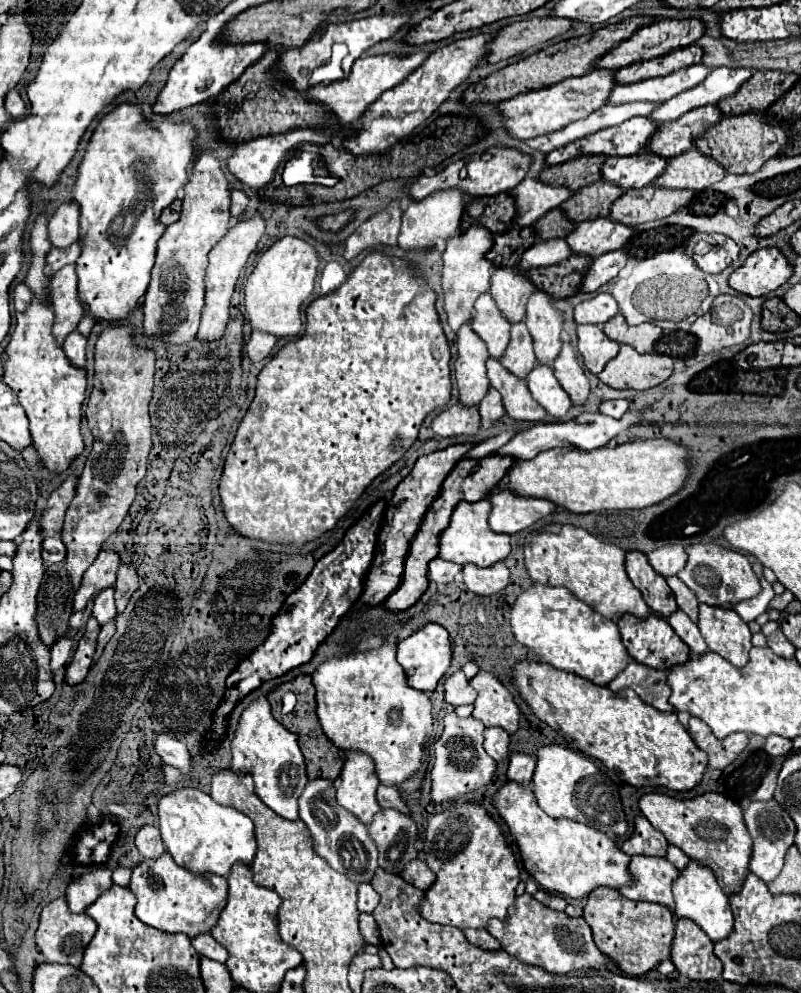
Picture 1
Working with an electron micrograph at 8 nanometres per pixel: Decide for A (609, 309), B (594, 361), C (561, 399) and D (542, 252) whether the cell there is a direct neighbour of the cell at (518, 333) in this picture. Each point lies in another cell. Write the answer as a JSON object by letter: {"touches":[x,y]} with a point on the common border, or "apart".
{"A":"apart","B":"apart","C":{"touches":[531,370]},"D":"apart"}

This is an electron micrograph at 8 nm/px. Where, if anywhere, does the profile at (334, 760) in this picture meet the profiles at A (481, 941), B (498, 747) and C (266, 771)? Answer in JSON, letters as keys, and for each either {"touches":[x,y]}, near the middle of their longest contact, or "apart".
{"A":"apart","B":"apart","C":{"touches":[289,731]}}

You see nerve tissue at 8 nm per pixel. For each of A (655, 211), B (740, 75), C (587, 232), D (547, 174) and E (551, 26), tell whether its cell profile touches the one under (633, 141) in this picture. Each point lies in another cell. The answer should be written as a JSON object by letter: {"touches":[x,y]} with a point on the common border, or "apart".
{"A":"apart","B":{"touches":[655,120]},"C":"apart","D":{"touches":[576,157]},"E":"apart"}

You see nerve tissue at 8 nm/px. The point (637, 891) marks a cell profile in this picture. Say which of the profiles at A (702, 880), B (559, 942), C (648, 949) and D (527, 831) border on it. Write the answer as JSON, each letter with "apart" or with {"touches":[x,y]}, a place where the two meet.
{"A":{"touches":[671,891]},"B":"apart","C":{"touches":[644,900]},"D":{"touches":[629,875]}}

